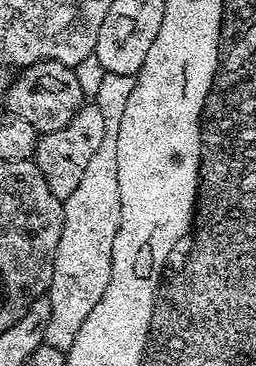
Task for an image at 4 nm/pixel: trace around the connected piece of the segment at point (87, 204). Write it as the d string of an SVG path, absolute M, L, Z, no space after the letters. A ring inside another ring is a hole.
M106 74L100 90L92 97L93 105L98 106L104 115L104 140L84 171L80 188L76 188L72 196L62 203L64 228L60 232L60 244L52 264L52 284L48 291L52 316L48 320L45 345L52 348L70 349L84 320L88 320L100 296L104 296L104 288L108 288L108 280L112 276L112 240L116 240L116 228L120 224L116 136L120 132L120 119L124 116L128 96L132 96L134 79L133 74Z

